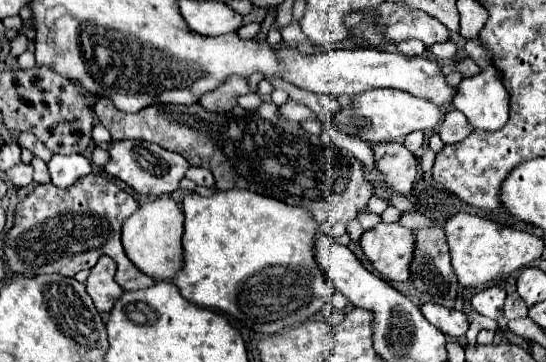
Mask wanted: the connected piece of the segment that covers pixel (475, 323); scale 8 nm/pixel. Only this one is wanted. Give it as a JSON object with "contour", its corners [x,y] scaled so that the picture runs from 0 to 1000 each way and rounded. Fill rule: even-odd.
{"contour":[[[863,843],[850,845],[846,859],[852,865],[857,890],[861,892],[859,909],[853,920],[855,945],[861,953],[874,950],[874,925],[883,909],[914,914],[914,901],[908,887],[875,867]]]}

